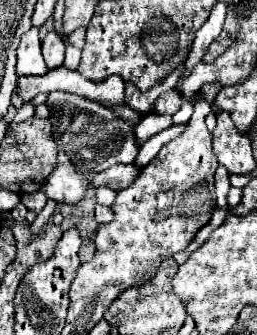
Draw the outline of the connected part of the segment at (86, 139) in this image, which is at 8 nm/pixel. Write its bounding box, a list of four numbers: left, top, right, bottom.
[43,93,139,205]

